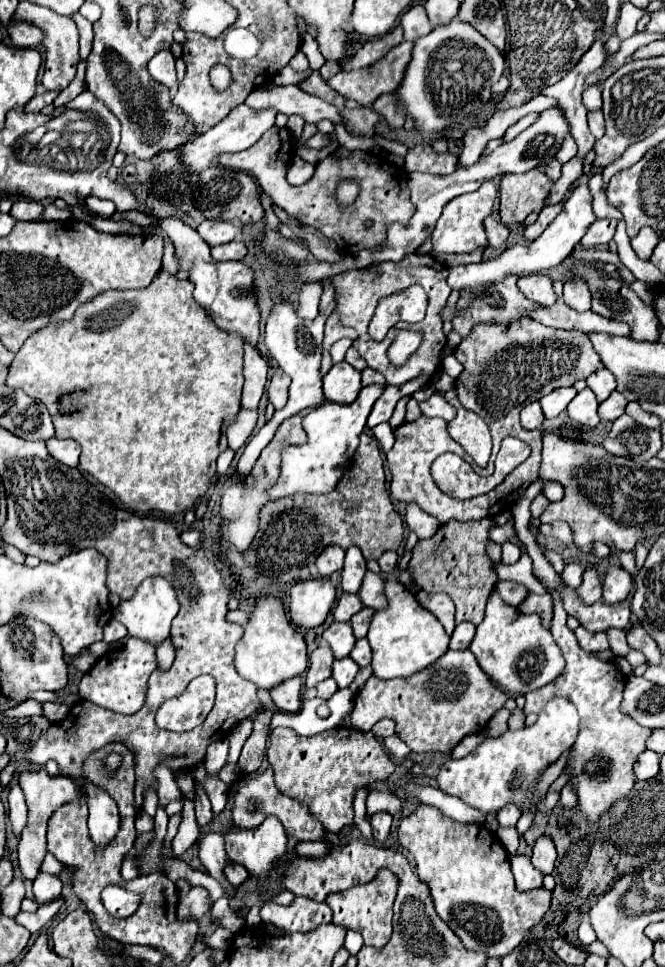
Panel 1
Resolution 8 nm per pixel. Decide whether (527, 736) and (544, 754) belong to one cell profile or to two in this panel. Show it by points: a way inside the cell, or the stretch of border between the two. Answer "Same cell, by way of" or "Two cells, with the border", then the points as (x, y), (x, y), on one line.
Same cell, by way of (545, 751)

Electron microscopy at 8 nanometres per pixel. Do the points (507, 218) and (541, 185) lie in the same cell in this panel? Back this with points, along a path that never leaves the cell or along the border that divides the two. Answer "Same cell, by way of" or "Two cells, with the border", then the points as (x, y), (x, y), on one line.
Same cell, by way of (514, 190)

